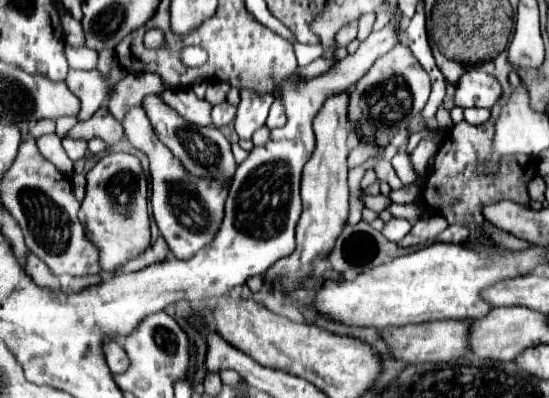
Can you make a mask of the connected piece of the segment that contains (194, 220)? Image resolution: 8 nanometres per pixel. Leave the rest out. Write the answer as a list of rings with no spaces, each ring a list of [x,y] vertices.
[[[134,105],[134,109],[126,113],[122,125],[126,131],[126,139],[136,149],[144,151],[150,159],[150,183],[152,183],[150,203],[154,211],[154,221],[162,237],[170,245],[174,257],[192,257],[196,251],[208,245],[214,233],[218,231],[224,215],[224,201],[228,187],[218,183],[214,177],[194,177],[186,173],[180,161],[170,153],[170,149],[166,149],[158,141],[142,105]]]

